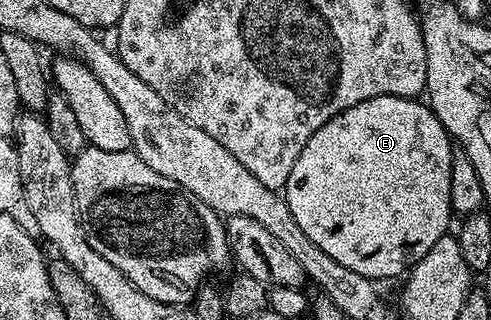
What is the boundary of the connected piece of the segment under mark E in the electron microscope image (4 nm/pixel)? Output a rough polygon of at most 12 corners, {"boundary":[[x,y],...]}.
{"boundary":[[371,97],[307,141],[299,229],[374,281],[450,230],[433,108]]}

